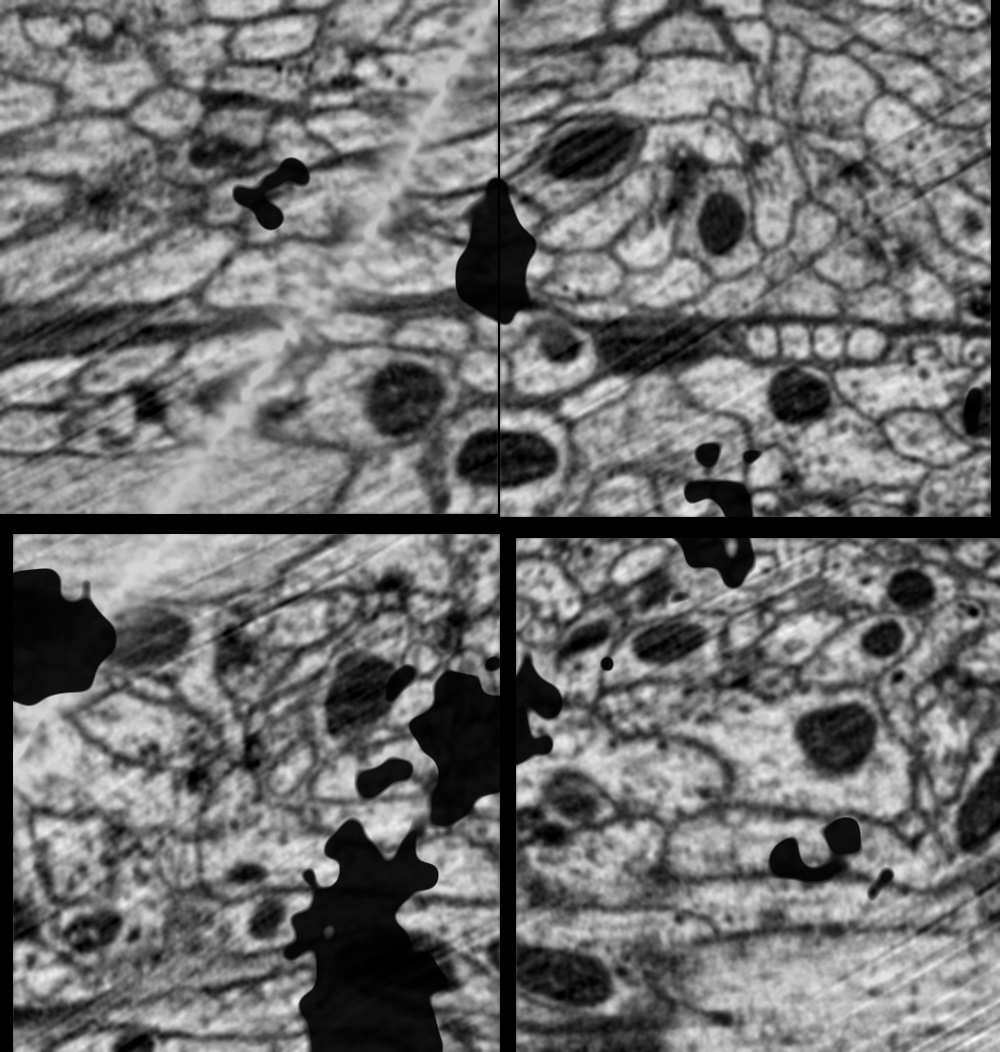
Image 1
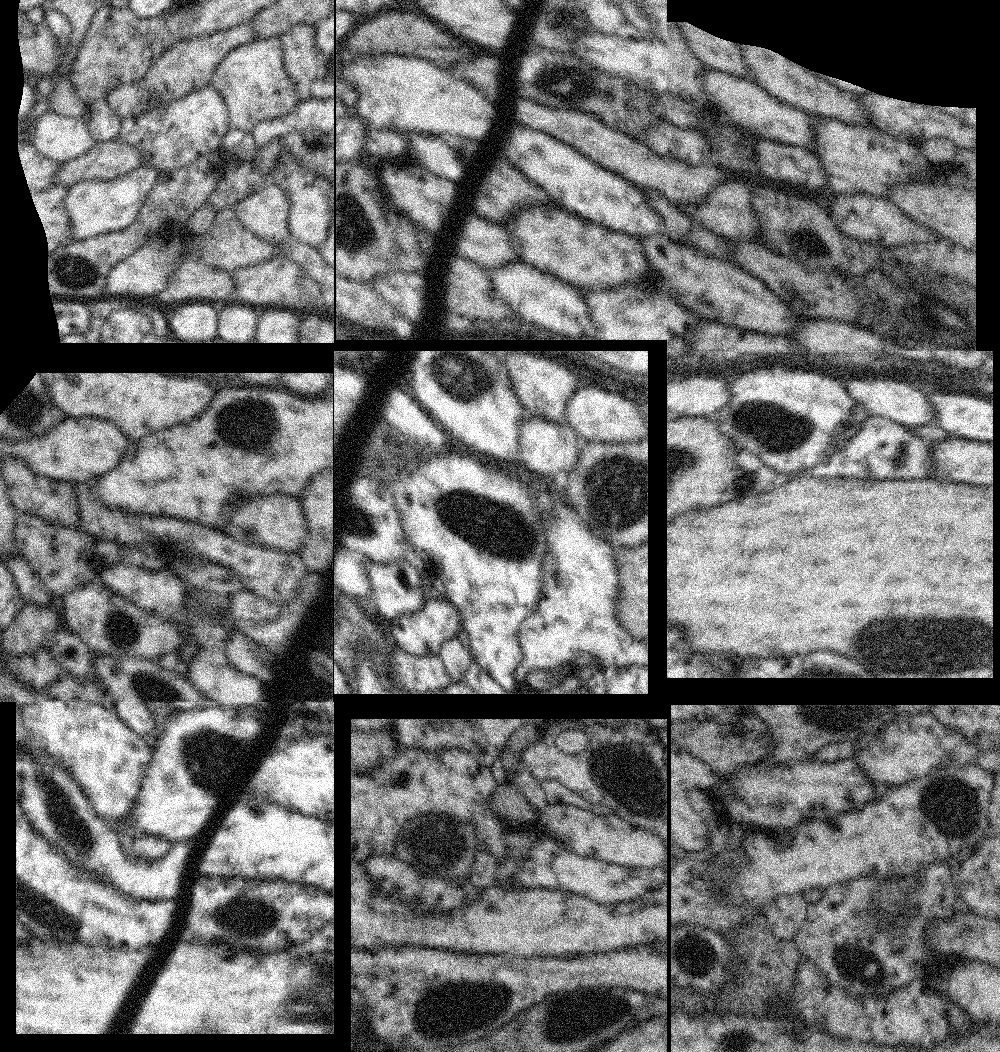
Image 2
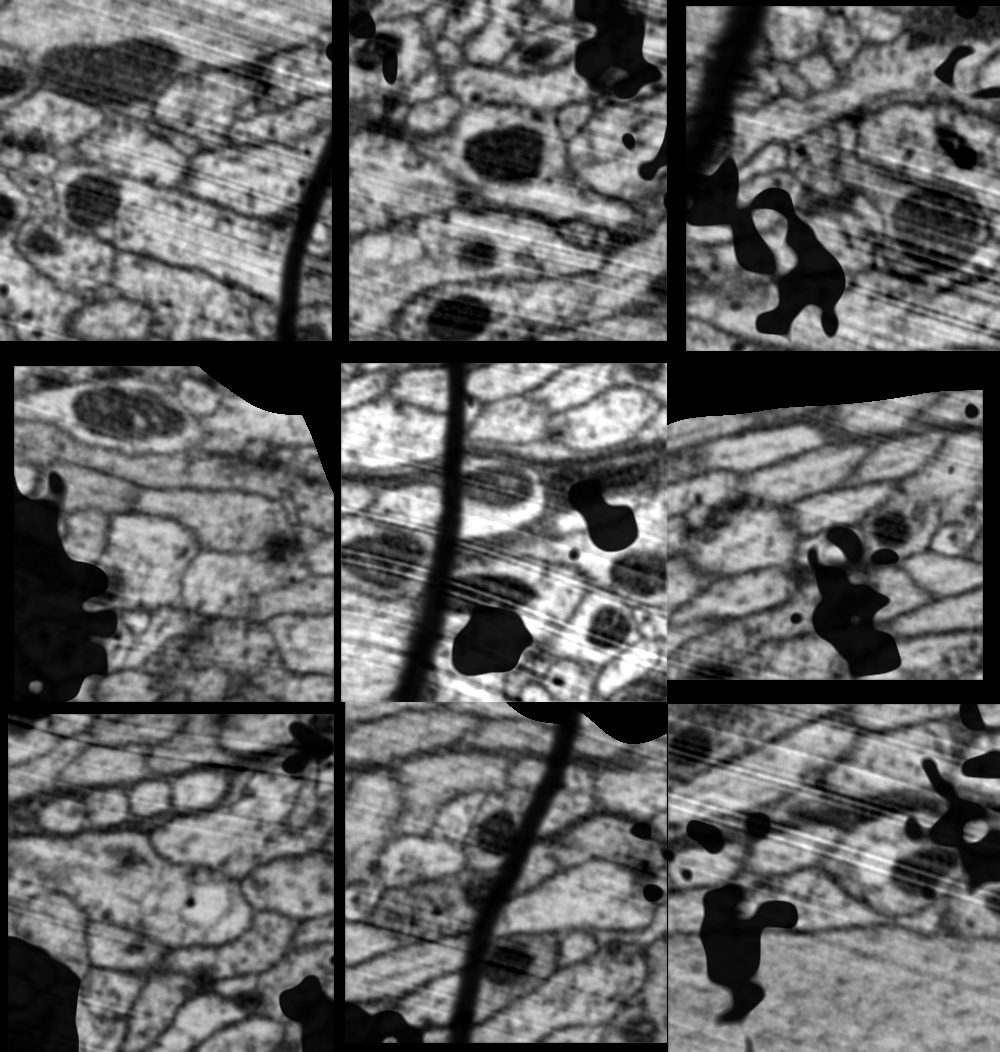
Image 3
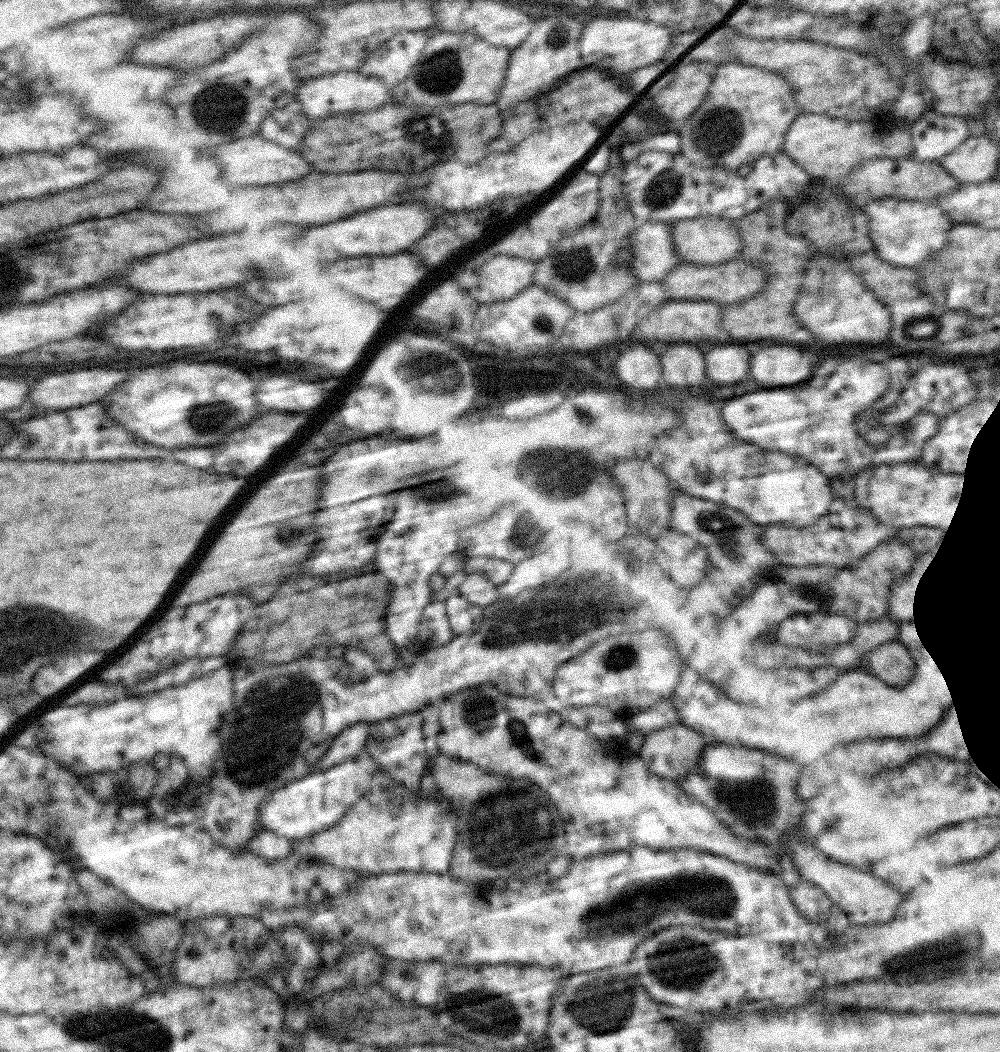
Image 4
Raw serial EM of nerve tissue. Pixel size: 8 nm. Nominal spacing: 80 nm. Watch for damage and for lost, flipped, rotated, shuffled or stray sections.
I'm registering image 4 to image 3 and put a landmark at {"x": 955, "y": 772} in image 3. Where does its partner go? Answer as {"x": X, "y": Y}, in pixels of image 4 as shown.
{"x": 266, "y": 335}

